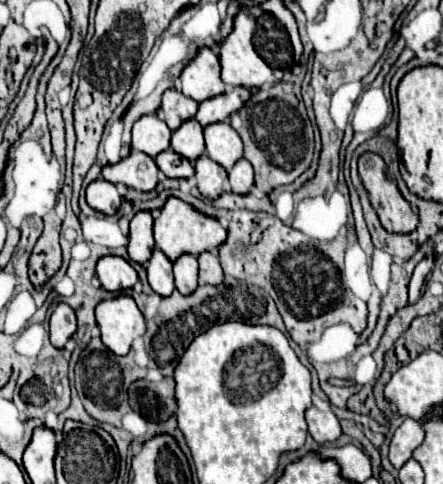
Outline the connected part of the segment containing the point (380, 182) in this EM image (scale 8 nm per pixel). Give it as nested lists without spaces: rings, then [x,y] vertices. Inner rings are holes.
[[[363,153],[359,157],[359,175],[383,229],[389,233],[411,233],[417,229],[411,205],[401,197],[387,173],[385,161],[377,153]]]

